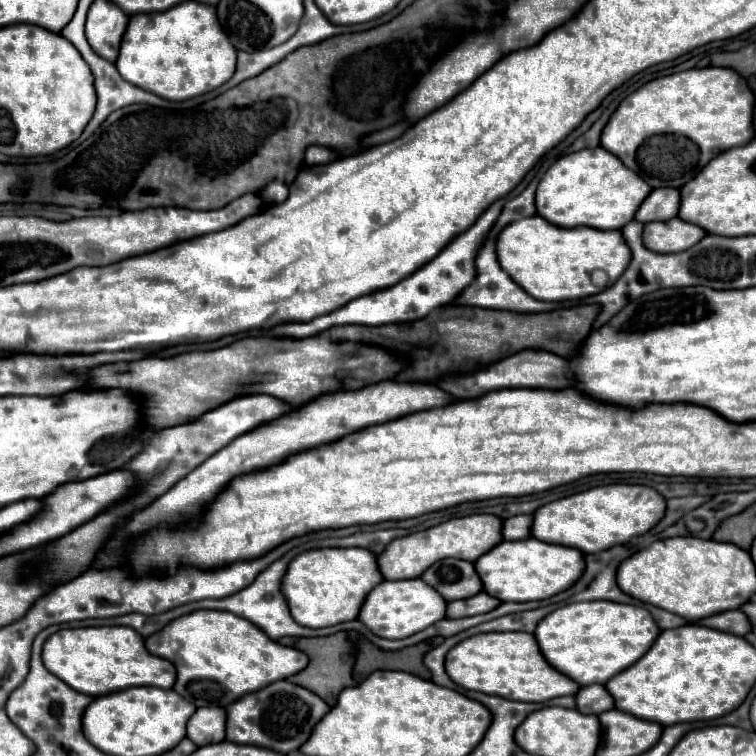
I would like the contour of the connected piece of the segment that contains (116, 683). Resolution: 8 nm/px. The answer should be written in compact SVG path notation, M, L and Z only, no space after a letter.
M86 626L58 630L46 640L42 660L54 676L88 696L102 696L130 686L174 686L174 666L170 666L170 662L164 658L150 654L144 648L144 638L128 626Z

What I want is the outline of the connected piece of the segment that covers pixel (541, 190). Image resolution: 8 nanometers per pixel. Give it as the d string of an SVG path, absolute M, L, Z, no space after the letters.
M604 148L580 150L556 160L540 178L536 190L536 214L560 228L588 226L598 230L622 230L634 220L650 186Z

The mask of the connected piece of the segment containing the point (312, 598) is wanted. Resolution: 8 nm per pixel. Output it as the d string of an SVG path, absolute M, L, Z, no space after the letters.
M318 548L298 554L282 578L282 594L300 626L326 628L358 618L366 594L382 582L376 556L364 548Z

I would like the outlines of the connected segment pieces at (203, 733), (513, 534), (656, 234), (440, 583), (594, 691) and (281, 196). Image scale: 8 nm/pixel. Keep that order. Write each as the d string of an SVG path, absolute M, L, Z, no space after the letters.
M218 706L198 708L188 720L188 738L196 746L222 742L226 736L226 710Z
M520 514L520 516L506 518L502 522L502 536L504 536L504 540L528 538L530 536L530 526L532 526L532 516L530 514Z
M670 218L666 222L650 222L644 224L642 242L652 252L684 252L702 240L706 232L694 224L688 224L680 218Z
M444 558L430 566L420 578L446 602L470 598L482 590L482 582L474 570L474 564L460 558Z
M584 686L576 692L576 710L582 714L600 714L614 708L614 700L604 686Z
M274 180L274 182L266 184L266 188L262 190L262 198L270 204L284 202L288 198L288 186L282 180Z

